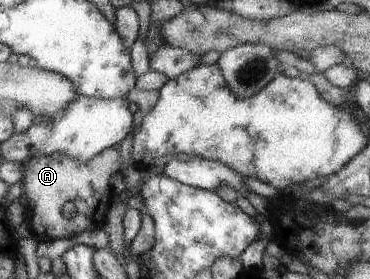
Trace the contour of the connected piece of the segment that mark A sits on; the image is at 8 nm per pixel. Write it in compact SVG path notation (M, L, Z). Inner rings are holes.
M119 145L110 146L102 150L98 156L87 162L78 162L70 156L63 154L33 156L22 161L24 172L22 172L22 197L27 201L24 212L24 221L38 242L52 242L58 239L68 239L88 230L98 230L105 227L106 210L113 202L113 187L110 178L119 173L123 168L122 156L120 156ZM65 202L74 202L78 211L74 218L67 220L62 215L62 207Z

